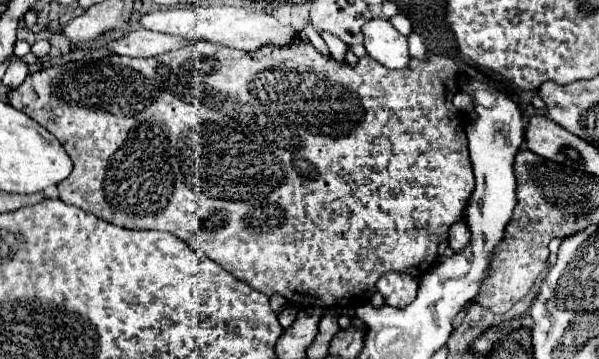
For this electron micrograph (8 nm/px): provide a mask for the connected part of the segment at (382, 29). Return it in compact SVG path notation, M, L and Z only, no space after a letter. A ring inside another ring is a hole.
M374 18L362 26L368 56L386 68L406 68L410 62L408 38L402 36L386 18Z

